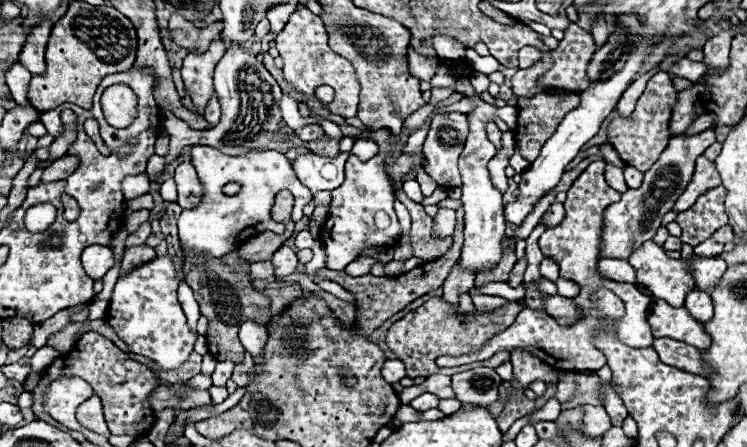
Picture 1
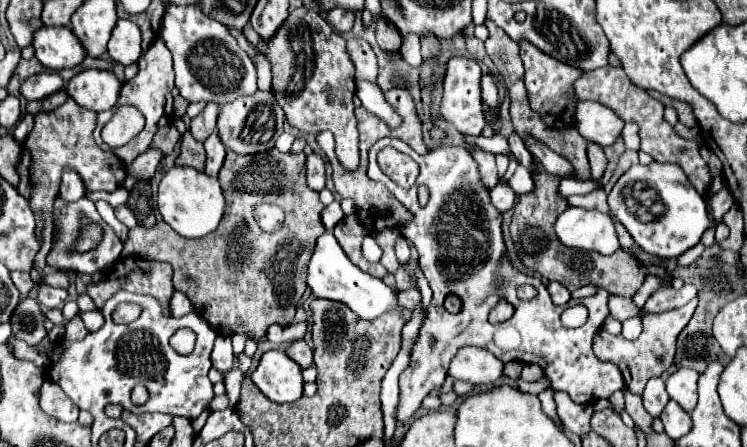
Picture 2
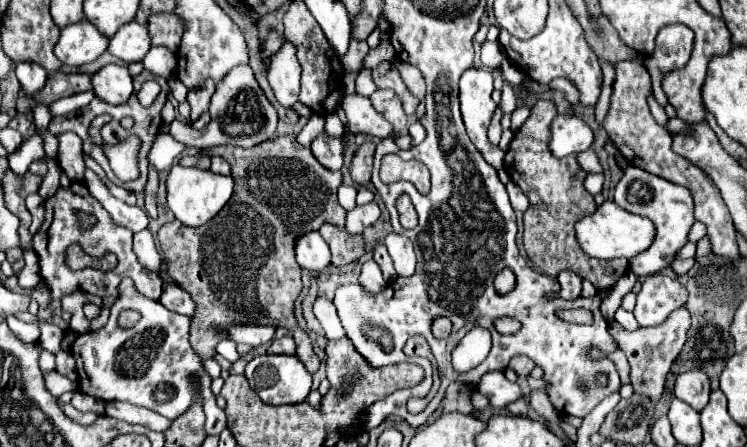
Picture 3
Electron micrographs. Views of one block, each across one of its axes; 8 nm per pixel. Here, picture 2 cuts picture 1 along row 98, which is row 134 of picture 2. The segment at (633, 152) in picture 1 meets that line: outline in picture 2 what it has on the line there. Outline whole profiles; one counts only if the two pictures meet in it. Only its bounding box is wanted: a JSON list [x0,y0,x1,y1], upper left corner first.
[574,66,710,196]

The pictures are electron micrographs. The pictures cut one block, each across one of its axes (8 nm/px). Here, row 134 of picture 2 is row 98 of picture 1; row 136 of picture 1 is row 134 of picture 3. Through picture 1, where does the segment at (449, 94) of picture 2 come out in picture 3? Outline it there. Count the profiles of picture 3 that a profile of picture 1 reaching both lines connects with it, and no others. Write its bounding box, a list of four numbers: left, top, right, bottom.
[460,68,504,170]

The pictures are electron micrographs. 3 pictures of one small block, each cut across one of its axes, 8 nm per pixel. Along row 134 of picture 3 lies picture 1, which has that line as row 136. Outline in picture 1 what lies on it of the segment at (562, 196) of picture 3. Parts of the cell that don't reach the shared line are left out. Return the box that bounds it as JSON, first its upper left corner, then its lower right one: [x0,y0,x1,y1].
[514,92,580,162]

